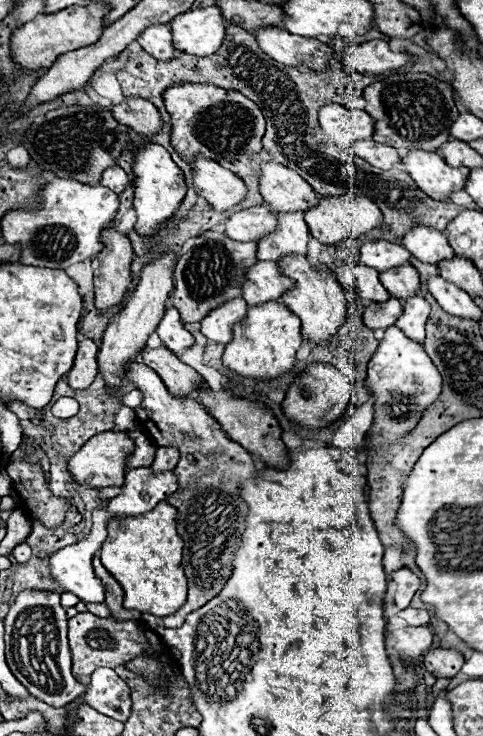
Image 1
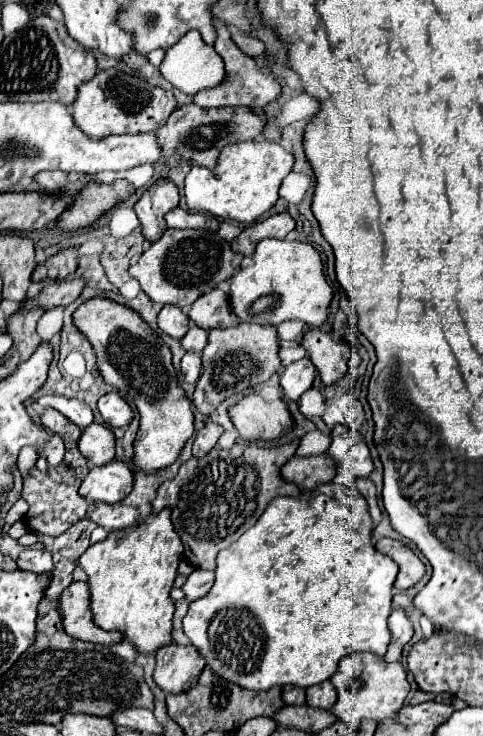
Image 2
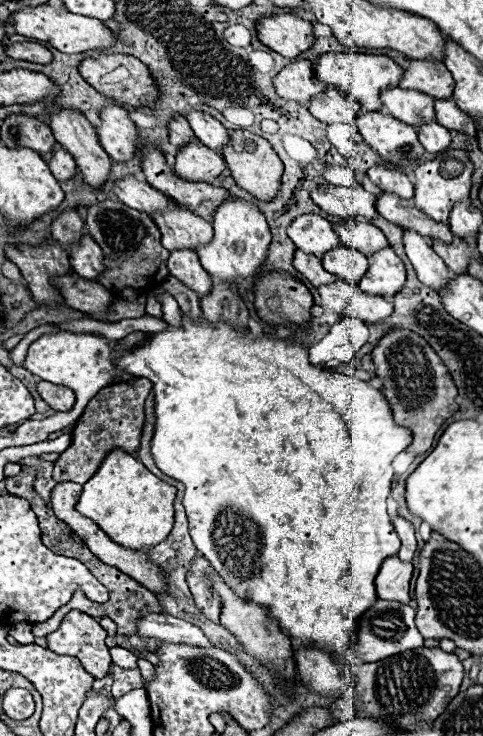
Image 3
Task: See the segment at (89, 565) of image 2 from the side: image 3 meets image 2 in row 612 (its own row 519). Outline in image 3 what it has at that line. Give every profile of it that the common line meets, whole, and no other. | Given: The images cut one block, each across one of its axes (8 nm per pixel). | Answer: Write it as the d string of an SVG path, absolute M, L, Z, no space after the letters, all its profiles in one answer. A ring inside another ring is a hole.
M114 448L96 474L82 486L76 510L92 518L114 542L132 548L152 548L160 544L174 524L176 488L154 476L136 456Z

